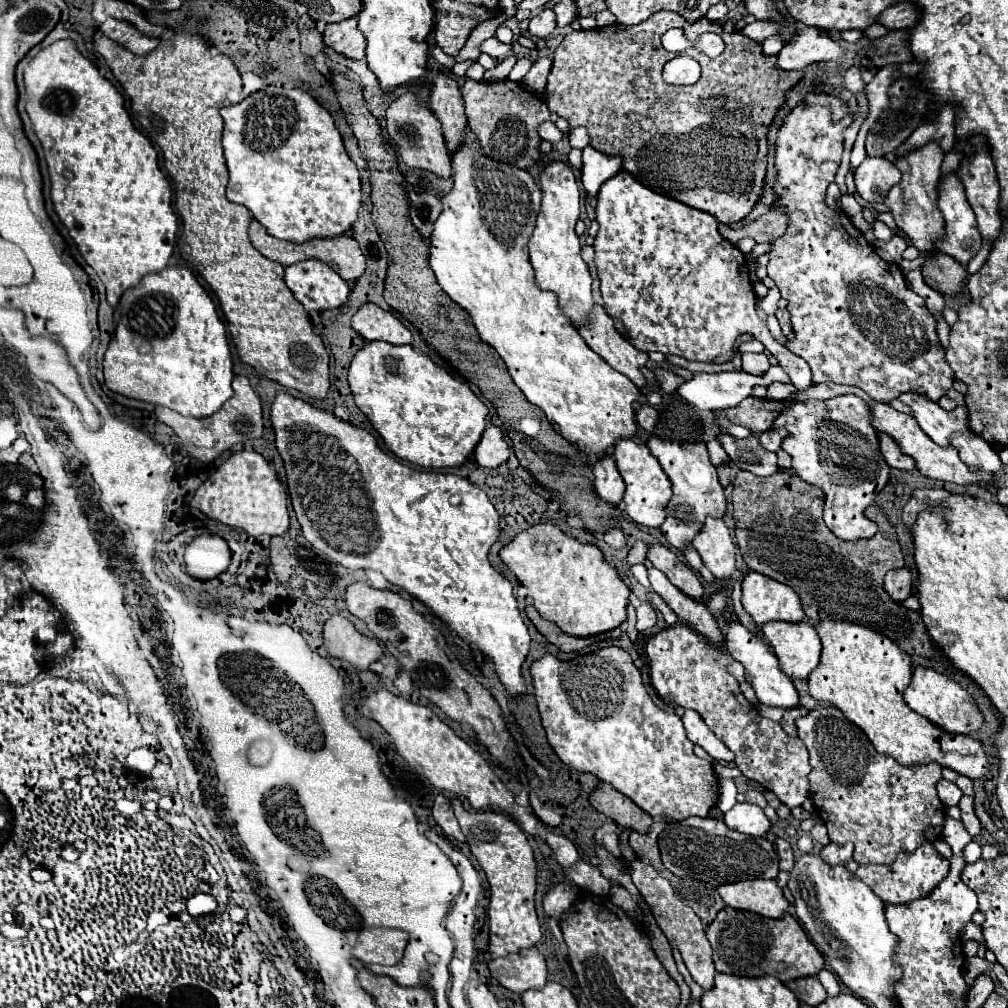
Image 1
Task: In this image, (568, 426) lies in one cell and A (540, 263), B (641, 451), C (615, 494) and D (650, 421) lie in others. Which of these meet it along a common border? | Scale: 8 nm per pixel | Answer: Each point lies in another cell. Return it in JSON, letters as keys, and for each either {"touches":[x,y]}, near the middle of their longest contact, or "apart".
{"A":{"touches":[533,268]},"B":{"touches":[619,439]},"C":{"touches":[599,456]},"D":{"touches":[634,416]}}

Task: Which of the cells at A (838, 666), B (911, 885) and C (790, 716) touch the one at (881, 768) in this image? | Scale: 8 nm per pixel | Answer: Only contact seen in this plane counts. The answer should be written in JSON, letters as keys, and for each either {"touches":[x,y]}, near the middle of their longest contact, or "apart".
{"A":{"touches":[871,741]},"B":{"touches":[897,855]},"C":{"touches":[795,722]}}

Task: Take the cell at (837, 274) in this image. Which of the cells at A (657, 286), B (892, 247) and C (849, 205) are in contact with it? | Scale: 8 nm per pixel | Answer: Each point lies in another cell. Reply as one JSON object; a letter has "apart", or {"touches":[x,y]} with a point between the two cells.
{"A":{"touches":[803,359]},"B":{"touches":[882,257]},"C":{"touches":[845,212]}}

